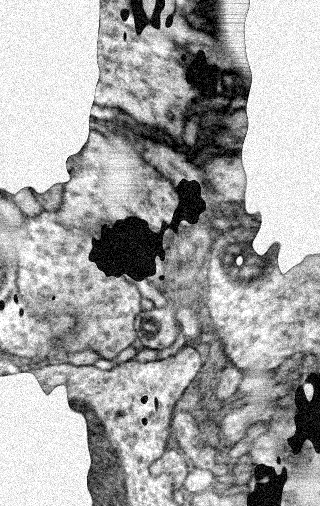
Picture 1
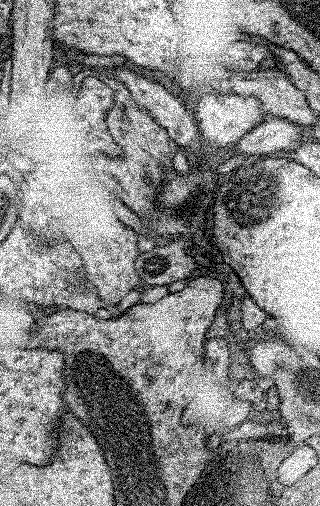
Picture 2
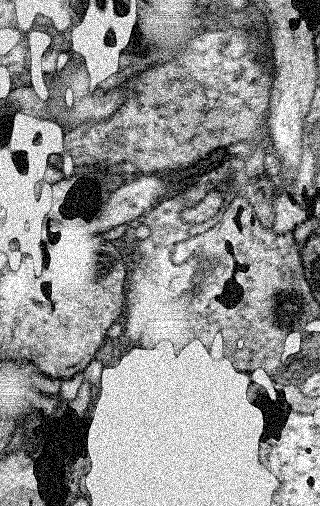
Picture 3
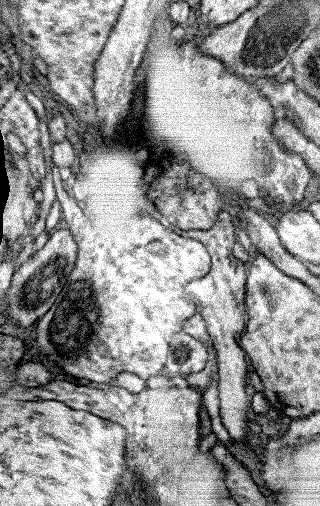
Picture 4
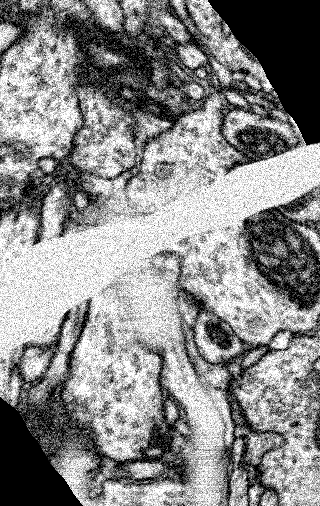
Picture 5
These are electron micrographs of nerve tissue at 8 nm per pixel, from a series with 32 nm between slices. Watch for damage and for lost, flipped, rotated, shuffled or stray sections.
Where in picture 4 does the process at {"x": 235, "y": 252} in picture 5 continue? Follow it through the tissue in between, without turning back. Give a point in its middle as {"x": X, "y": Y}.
{"x": 113, "y": 302}

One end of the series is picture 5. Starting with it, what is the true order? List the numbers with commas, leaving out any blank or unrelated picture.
5, 4, 3, 1, 2

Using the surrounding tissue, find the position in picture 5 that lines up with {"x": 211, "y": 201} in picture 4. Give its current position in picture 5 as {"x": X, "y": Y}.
{"x": 89, "y": 157}

